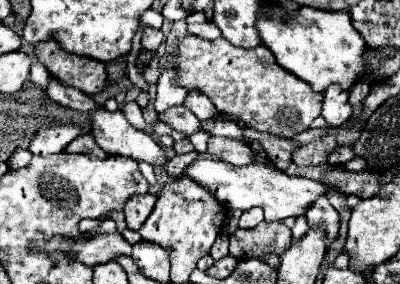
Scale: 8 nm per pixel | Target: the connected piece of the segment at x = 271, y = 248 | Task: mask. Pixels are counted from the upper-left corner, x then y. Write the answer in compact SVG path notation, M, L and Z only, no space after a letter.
M263 222L251 230L235 230L229 238L229 252L239 258L261 258L277 268L279 256L291 240L292 231L284 222Z

